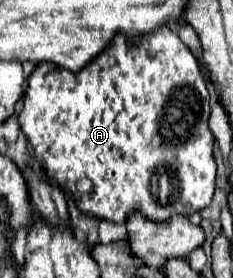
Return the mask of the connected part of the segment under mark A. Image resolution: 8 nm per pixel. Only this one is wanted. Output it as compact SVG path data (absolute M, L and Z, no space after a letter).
M166 25L156 29L156 33L148 33L148 37L124 37L124 33L118 33L112 39L112 45L96 57L96 61L88 63L80 73L68 73L66 69L60 69L58 65L52 63L40 63L28 77L28 91L24 95L24 107L18 115L20 127L24 135L28 137L28 143L34 151L34 157L42 163L48 179L56 181L56 185L64 191L70 193L80 207L80 211L90 213L98 219L106 219L112 223L124 223L130 211L140 211L152 221L166 221L172 215L184 215L190 217L196 211L202 211L204 207L210 205L212 195L214 195L214 185L216 185L216 163L212 157L212 147L214 147L214 137L208 127L210 119L210 97L206 89L206 81L200 73L198 61L192 55L192 51L180 41L180 37Z

